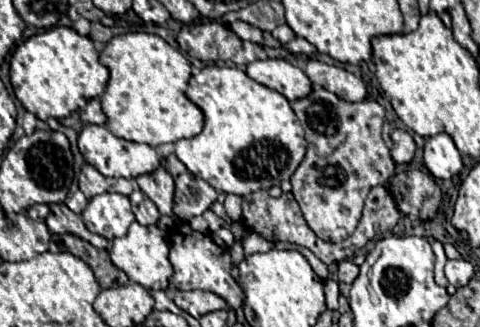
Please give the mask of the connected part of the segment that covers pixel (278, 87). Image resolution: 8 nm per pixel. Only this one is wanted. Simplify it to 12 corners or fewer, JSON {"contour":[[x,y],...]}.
{"contour":[[284,58],[254,60],[246,74],[290,102],[312,92]]}

